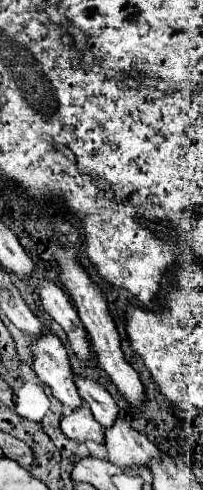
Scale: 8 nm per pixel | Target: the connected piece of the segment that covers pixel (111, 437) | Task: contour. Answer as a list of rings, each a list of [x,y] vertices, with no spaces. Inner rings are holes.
[[[116,420],[116,424],[106,430],[106,448],[108,460],[122,468],[148,466],[150,460],[160,458],[160,450],[124,420]]]

